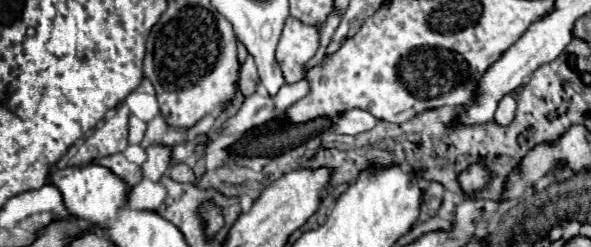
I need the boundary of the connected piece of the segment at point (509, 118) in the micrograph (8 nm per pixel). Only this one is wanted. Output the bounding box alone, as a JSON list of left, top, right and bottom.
[494,95,518,127]

